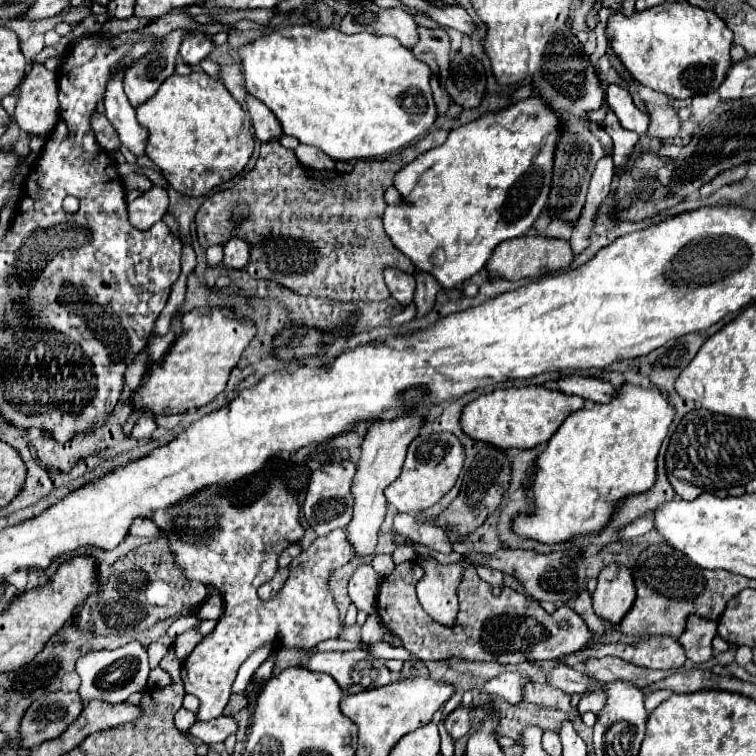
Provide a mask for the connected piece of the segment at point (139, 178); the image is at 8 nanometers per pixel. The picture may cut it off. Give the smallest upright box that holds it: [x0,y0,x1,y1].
[124,173,152,191]

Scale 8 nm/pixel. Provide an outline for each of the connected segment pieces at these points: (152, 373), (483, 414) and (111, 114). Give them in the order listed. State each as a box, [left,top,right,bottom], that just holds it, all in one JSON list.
[[132,307,256,415],[462,387,584,449],[104,67,146,155]]

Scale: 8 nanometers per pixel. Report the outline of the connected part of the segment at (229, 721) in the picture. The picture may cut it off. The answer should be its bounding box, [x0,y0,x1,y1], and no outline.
[190,717,238,745]

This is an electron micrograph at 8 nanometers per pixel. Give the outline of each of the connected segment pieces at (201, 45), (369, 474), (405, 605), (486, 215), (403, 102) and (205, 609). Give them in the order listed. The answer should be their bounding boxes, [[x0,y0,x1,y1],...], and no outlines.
[[180,35,214,65],[346,411,422,557],[378,561,596,663],[384,97,564,287],[240,25,436,161],[198,593,222,621]]

